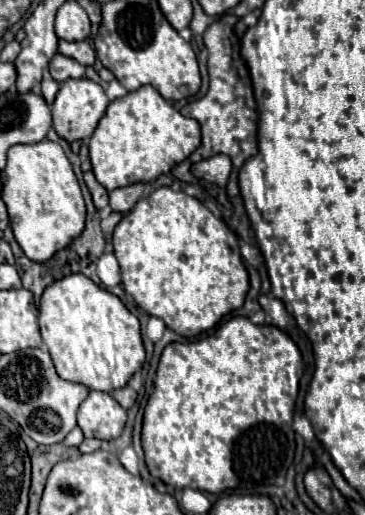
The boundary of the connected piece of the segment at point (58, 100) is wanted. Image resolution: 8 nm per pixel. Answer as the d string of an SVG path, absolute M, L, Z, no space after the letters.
M69 78L61 84L55 96L55 102L51 106L53 108L53 128L67 142L89 138L93 130L97 128L97 122L103 118L107 104L109 104L109 98L105 96L105 90L97 82L89 78L77 78L77 80Z

